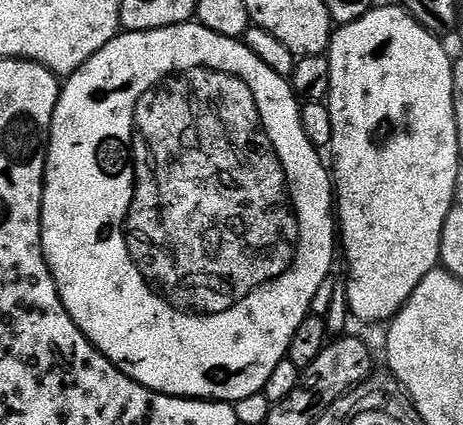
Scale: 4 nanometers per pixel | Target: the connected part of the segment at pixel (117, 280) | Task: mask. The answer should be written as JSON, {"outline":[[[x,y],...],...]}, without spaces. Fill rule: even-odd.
{"outline":[[[197,21],[151,31],[122,31],[61,84],[58,104],[50,126],[50,142],[46,144],[46,176],[42,182],[42,252],[50,275],[54,278],[54,284],[58,287],[58,295],[62,298],[64,309],[72,317],[74,324],[103,357],[112,361],[112,365],[116,365],[116,369],[123,371],[132,381],[144,385],[150,391],[159,391],[162,395],[177,395],[180,399],[219,399],[222,403],[236,404],[242,398],[265,392],[268,377],[272,377],[276,365],[280,365],[280,361],[287,358],[296,329],[299,329],[311,314],[310,306],[313,305],[314,298],[321,293],[322,286],[334,267],[334,251],[336,255],[336,196],[332,175],[327,164],[325,167],[318,156],[321,155],[319,148],[314,147],[308,137],[304,137],[301,112],[294,89],[288,85],[287,76],[272,73],[272,69],[268,69],[268,65],[264,65],[264,61],[260,61],[260,57],[256,57],[256,53],[252,53],[252,49],[248,49],[245,42],[229,39],[220,33],[212,33],[212,29]]]}

